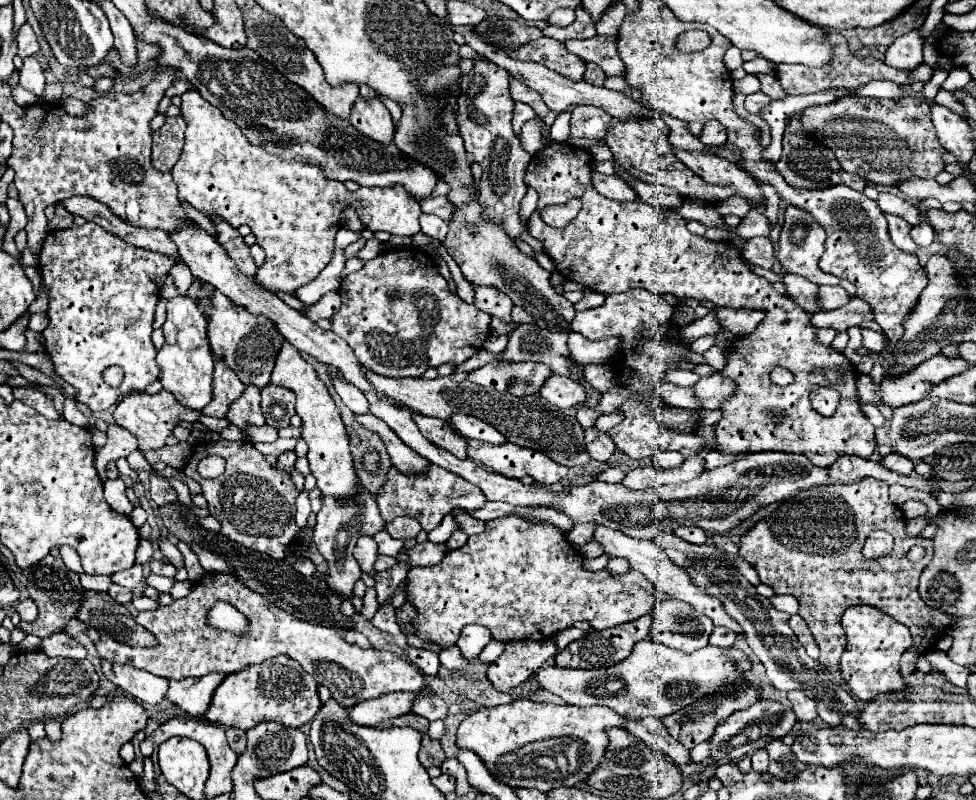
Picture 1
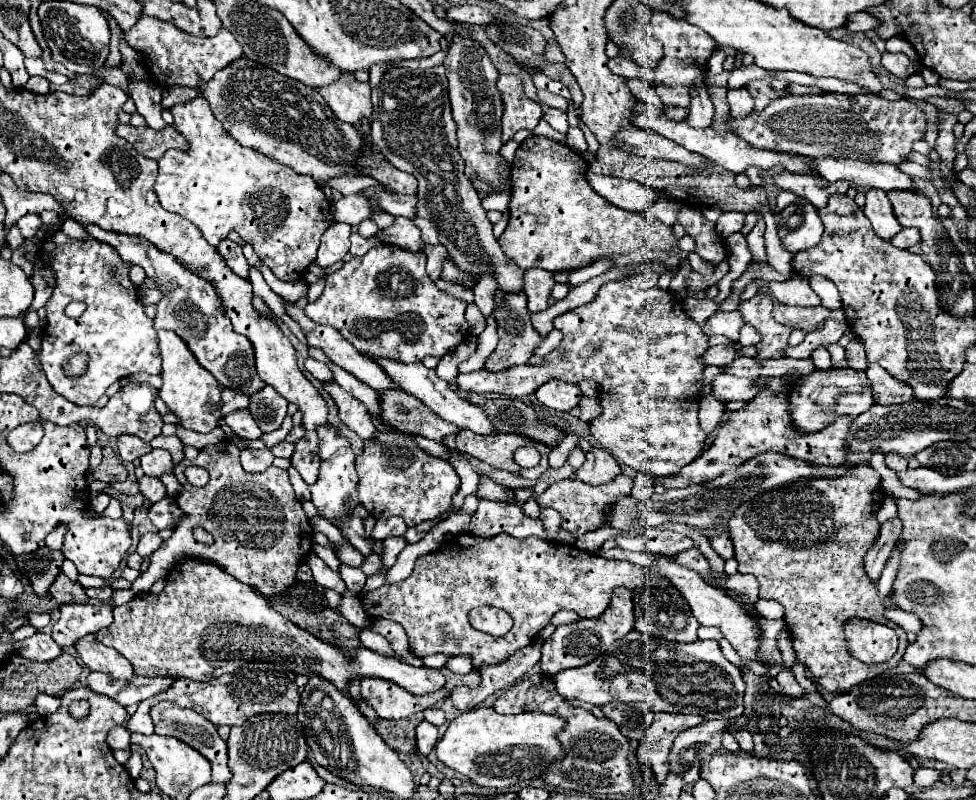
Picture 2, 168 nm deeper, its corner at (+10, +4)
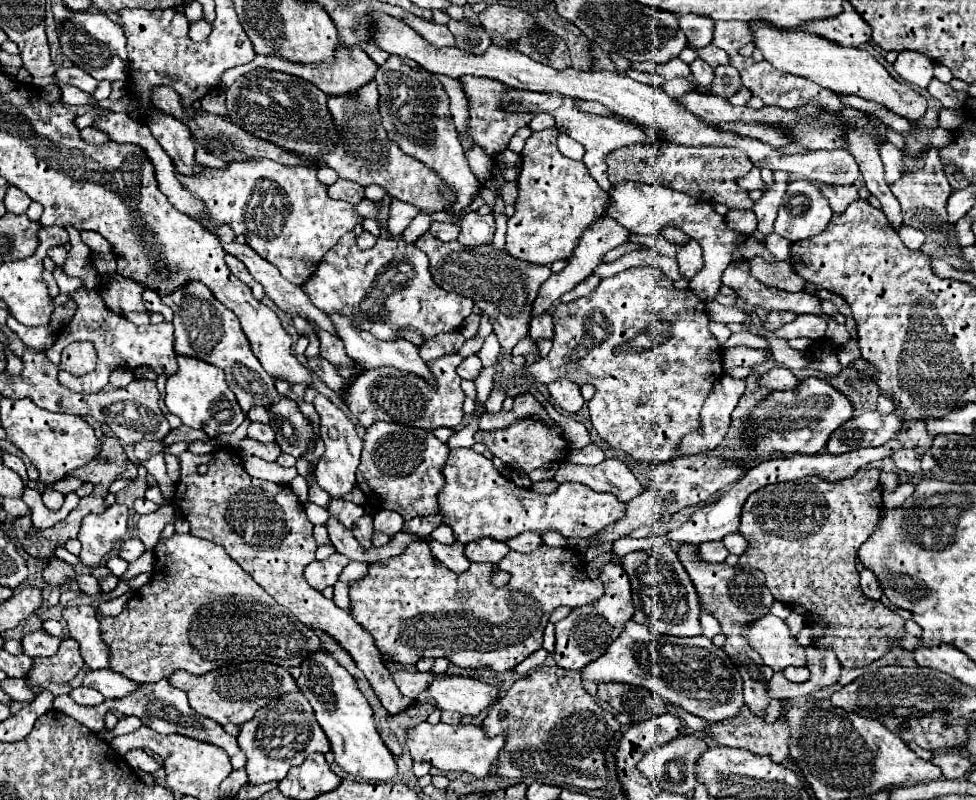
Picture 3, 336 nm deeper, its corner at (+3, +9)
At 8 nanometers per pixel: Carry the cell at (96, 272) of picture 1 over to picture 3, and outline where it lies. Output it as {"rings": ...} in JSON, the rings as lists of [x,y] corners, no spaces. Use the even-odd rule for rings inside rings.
{"rings":[[[85,287],[77,289],[73,295],[73,301],[77,303],[77,311],[75,317],[71,319],[71,323],[65,327],[65,331],[57,337],[57,341],[53,343],[51,349],[47,349],[47,359],[53,363],[59,363],[61,359],[61,351],[75,341],[91,341],[95,345],[97,351],[97,365],[93,369],[93,373],[87,375],[71,375],[65,371],[59,371],[59,383],[63,383],[65,387],[71,387],[73,391],[87,391],[87,393],[95,393],[101,391],[107,383],[109,383],[109,373],[117,367],[125,367],[125,369],[135,369],[141,365],[147,367],[155,367],[161,369],[167,377],[177,373],[177,355],[173,349],[175,337],[173,337],[173,323],[159,323],[159,325],[133,325],[127,319],[123,319],[121,315],[109,311],[103,305],[103,299],[99,295],[99,291],[87,293]]]}

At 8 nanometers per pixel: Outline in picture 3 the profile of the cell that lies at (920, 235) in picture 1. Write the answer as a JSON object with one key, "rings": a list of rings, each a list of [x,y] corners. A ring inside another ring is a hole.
{"rings":[[[899,227],[899,237],[903,241],[905,247],[913,249],[913,251],[919,251],[925,243],[925,235],[919,231],[919,229],[911,229],[911,227]]]}

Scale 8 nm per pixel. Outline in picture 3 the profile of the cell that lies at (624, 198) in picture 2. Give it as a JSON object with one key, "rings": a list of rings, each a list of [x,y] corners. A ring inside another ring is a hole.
{"rings":[[[621,183],[611,189],[611,207],[607,215],[613,217],[619,225],[627,227],[629,233],[659,237],[665,227],[677,227],[685,231],[691,239],[695,239],[703,249],[705,267],[691,279],[689,289],[699,295],[705,303],[713,301],[721,287],[721,273],[735,259],[753,259],[763,257],[765,263],[775,263],[777,259],[769,253],[769,249],[753,235],[741,235],[727,227],[725,219],[713,211],[713,207],[705,201],[699,201],[687,193],[663,187],[663,185],[647,185],[647,183]]]}

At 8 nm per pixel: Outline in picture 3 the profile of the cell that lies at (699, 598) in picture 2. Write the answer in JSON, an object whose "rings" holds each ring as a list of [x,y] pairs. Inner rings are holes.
{"rings":[[[765,615],[755,627],[747,627],[747,639],[751,639],[751,647],[755,647],[765,665],[773,671],[783,671],[789,665],[807,665],[805,649],[791,635],[785,621],[773,615]]]}

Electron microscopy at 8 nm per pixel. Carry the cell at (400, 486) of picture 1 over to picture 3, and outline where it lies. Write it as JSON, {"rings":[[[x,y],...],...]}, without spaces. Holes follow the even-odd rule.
{"rings":[[[373,423],[363,437],[361,463],[357,467],[357,487],[365,493],[367,503],[377,509],[397,511],[403,519],[431,515],[435,511],[435,495],[443,487],[443,459],[449,447],[431,431],[407,427],[399,423]]]}

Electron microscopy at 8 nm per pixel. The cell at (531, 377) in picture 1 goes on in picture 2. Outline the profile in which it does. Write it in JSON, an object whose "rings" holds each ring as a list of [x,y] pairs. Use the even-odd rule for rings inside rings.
{"rings":[[[644,272],[618,282],[602,284],[592,302],[554,318],[554,328],[564,334],[564,340],[554,352],[550,352],[550,358],[544,366],[524,364],[500,372],[482,368],[476,372],[458,374],[460,388],[468,392],[498,392],[510,398],[522,398],[536,392],[538,386],[542,386],[550,378],[572,384],[590,378],[598,382],[602,386],[601,391],[605,393],[600,398],[600,404],[604,408],[602,414],[590,422],[590,432],[598,440],[598,444],[618,462],[624,462],[634,470],[642,470],[658,478],[678,474],[680,468],[700,456],[706,442],[706,436],[698,426],[698,390],[694,388],[694,382],[702,374],[704,364],[700,362],[700,356],[708,348],[708,336],[684,312],[682,302],[676,296],[658,288],[658,276],[660,274],[656,272]]]}

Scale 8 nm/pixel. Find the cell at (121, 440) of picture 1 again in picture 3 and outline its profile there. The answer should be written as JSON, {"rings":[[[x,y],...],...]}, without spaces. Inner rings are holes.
{"rings":[[[141,441],[135,445],[135,457],[139,461],[145,461],[149,459],[151,455],[157,455],[157,453],[163,453],[163,449],[167,449],[167,445],[163,445],[161,441]]]}

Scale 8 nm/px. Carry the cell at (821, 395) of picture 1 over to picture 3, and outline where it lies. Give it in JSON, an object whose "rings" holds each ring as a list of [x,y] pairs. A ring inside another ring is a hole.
{"rings":[[[809,377],[793,391],[771,391],[761,403],[757,403],[745,419],[743,439],[751,447],[751,459],[763,459],[771,453],[819,453],[829,435],[853,417],[853,407],[845,395],[829,385],[827,379]]]}

